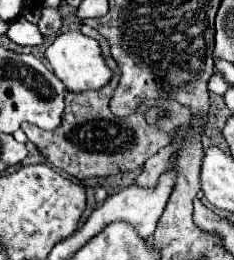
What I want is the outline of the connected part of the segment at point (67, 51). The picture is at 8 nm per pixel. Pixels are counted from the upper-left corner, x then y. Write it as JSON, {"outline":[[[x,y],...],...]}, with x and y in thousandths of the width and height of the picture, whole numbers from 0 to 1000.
{"outline":[[[338,115],[252,131],[252,138],[235,146],[235,162],[201,185],[192,223],[209,231],[235,292],[286,331],[286,346],[312,346],[312,354],[355,354],[355,346],[432,338],[432,331],[449,331],[449,323],[466,315],[466,300],[474,300],[474,269],[466,269],[466,262],[449,254],[449,238],[440,238],[432,185],[423,185],[415,154],[346,131]]]}

